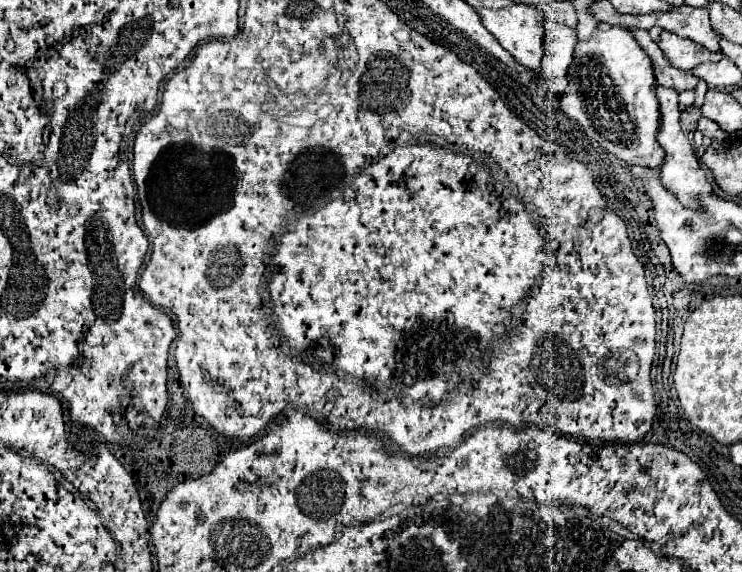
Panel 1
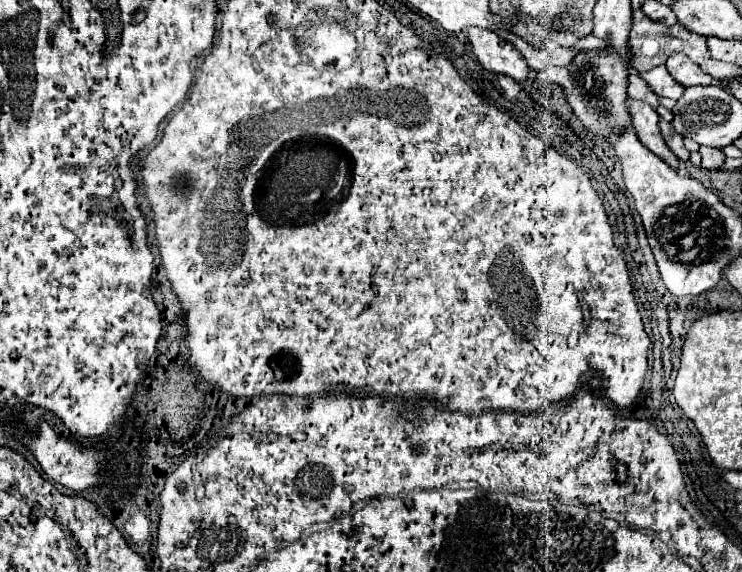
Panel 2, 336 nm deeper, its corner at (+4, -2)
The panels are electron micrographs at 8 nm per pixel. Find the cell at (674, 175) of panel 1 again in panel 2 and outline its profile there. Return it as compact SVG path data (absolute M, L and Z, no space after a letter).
M631 100L629 104L629 114L631 114L631 122L633 128L639 136L639 140L643 142L645 148L649 148L655 156L659 156L663 162L667 162L671 168L679 168L681 162L677 162L677 158L673 158L673 152L665 146L661 132L659 132L659 116L657 112L639 100Z

